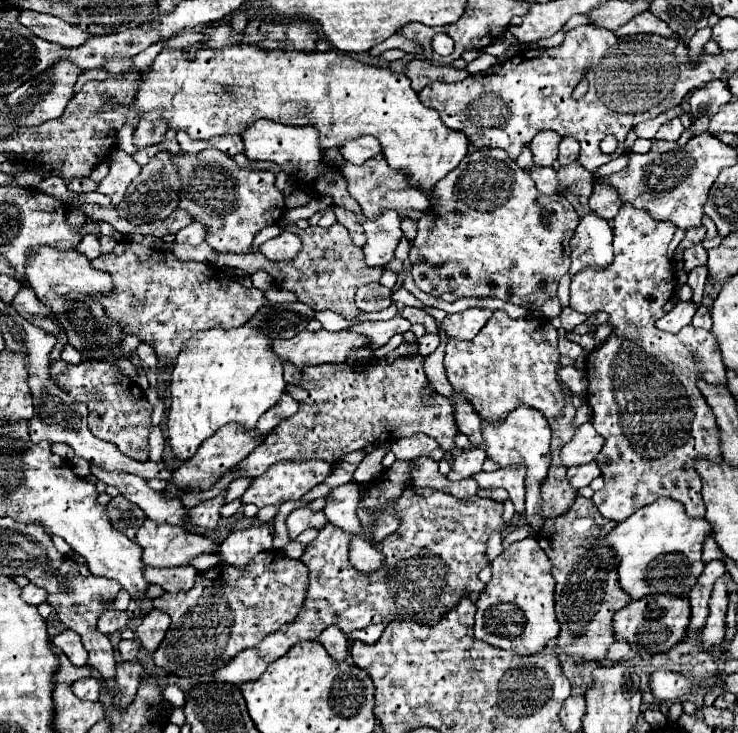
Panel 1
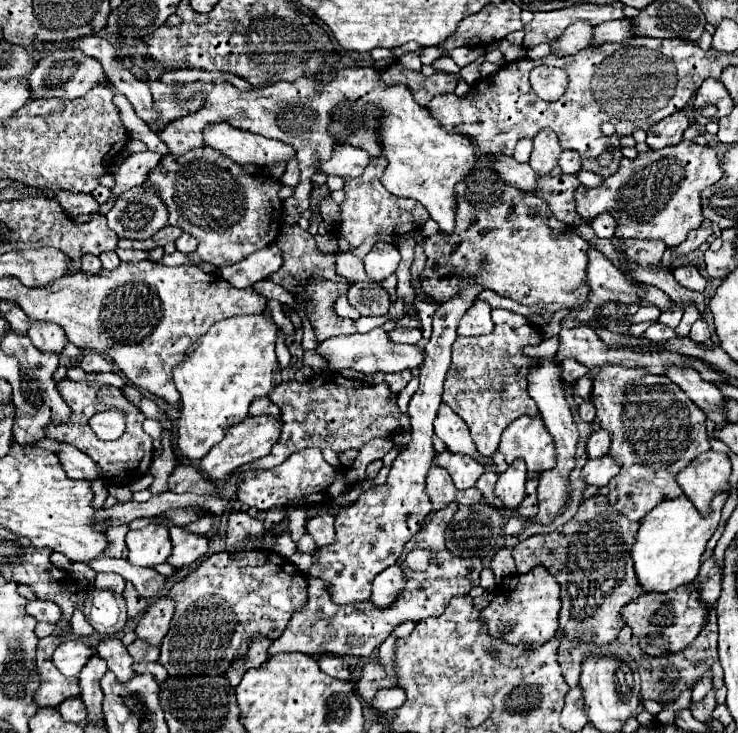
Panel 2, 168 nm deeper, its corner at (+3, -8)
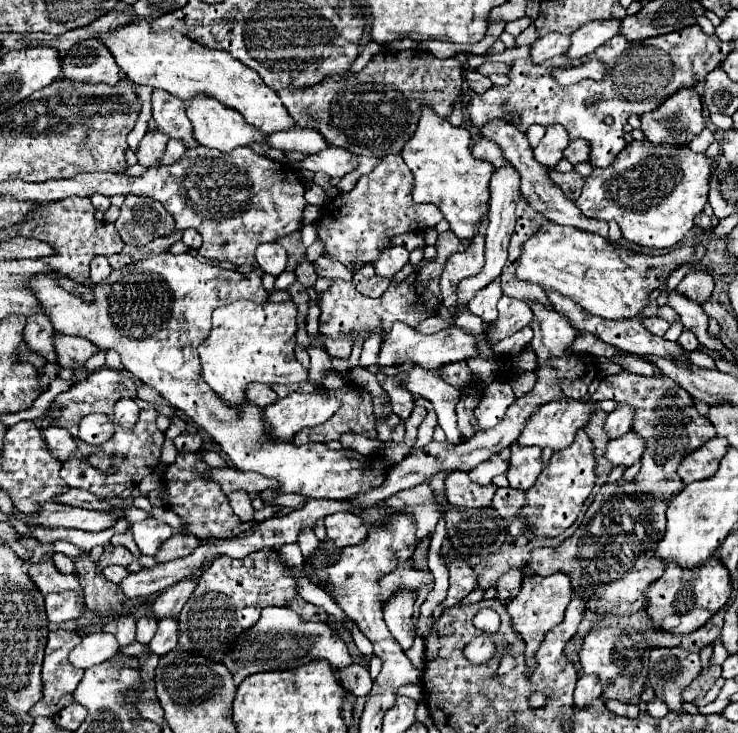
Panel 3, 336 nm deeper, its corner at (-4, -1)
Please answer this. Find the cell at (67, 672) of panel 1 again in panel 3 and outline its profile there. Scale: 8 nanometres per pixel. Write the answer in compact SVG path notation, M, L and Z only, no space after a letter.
M54 631L48 635L42 681L44 697L30 709L32 717L54 717L62 707L74 701L72 693L82 679L82 669L76 669L68 663L68 653L78 645L80 635L76 631Z

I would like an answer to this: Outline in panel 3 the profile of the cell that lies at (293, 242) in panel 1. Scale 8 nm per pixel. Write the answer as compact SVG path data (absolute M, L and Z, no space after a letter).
M262 243L262 245L258 245L256 261L264 273L278 277L286 269L288 253L284 251L284 247L280 243Z

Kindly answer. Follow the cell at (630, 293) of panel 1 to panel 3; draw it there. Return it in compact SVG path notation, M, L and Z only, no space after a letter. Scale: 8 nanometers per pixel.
M620 371L604 377L592 399L612 399L618 405L634 407L636 415L632 419L632 431L644 439L644 453L640 459L640 471L634 477L634 485L636 491L648 493L654 501L668 501L684 489L684 483L678 477L680 461L708 439L716 437L714 425L694 409L694 399L690 393L668 375L644 377L630 371Z

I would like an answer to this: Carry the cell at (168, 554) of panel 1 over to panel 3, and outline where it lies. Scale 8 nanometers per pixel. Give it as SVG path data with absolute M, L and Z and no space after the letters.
M150 517L142 523L134 523L132 525L132 533L134 533L134 541L138 545L138 549L142 551L142 555L156 555L160 545L170 539L170 535L174 533L170 525L160 523L158 519Z

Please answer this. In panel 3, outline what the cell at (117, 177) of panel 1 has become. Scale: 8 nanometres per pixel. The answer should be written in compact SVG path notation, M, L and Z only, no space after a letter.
M148 131L144 135L144 139L140 141L138 145L138 151L136 151L136 157L138 157L138 165L142 167L152 167L152 165L158 165L160 159L162 159L162 153L166 149L166 143L168 143L170 137L166 137L164 133L160 131Z

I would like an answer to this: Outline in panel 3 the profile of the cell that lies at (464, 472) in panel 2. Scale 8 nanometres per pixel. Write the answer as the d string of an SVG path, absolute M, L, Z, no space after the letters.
M494 455L494 457L482 461L478 467L474 467L474 469L468 473L468 477L470 477L474 483L486 485L486 483L490 483L496 475L506 473L506 469L508 469L508 463L502 461L498 455Z

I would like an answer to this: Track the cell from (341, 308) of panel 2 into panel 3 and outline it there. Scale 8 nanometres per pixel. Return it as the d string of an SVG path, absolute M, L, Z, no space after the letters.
M321 256L314 262L314 266L319 277L330 279L340 278L345 281L351 281L353 279L353 273L338 260Z

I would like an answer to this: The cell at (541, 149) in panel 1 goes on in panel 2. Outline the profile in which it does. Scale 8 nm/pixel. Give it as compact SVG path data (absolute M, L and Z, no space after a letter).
M541 130L533 138L533 152L531 152L529 164L539 176L549 174L557 166L559 154L561 154L561 146L559 146L555 132L553 130Z

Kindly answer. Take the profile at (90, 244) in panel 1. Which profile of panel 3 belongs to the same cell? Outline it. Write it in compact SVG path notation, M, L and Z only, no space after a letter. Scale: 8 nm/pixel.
M96 255L90 263L90 281L92 283L102 283L110 275L112 267L104 255Z

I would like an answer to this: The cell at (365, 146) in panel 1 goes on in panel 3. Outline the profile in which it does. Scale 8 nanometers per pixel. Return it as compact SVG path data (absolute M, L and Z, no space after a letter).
M328 145L326 149L322 149L320 153L308 155L302 161L290 163L296 169L308 169L308 171L324 171L330 177L344 177L346 173L354 171L360 165L360 157L346 151L346 149L338 149L334 145Z

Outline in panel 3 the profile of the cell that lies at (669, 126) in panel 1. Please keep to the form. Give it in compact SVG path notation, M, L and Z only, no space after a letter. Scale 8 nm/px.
M696 89L674 93L672 97L668 97L668 101L664 101L664 105L658 107L658 111L646 113L640 119L642 119L642 133L654 145L688 145L706 127L702 117L700 95Z

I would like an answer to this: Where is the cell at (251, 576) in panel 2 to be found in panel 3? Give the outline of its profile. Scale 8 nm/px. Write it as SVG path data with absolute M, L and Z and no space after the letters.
M260 549L242 559L218 555L198 577L194 593L178 615L178 647L190 651L192 655L222 661L222 657L228 653L228 647L234 645L238 635L250 629L254 621L258 621L260 611L268 605L292 607L304 621L328 621L328 615L322 607L316 607L298 595L296 577L288 573L290 569L280 561L278 551L274 549Z

